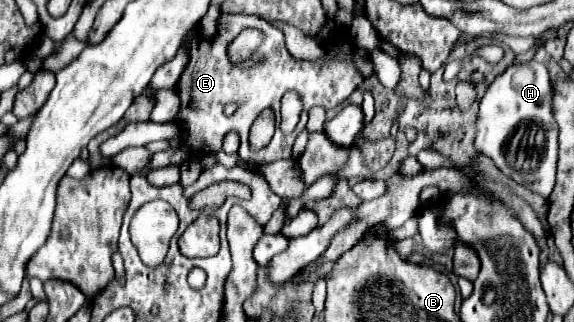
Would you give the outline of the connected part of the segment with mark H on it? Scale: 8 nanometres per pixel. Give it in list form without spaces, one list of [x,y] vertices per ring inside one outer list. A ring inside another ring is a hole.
[[[538,62],[512,64],[488,86],[480,100],[474,148],[490,156],[494,164],[516,182],[548,198],[556,180],[558,126],[552,110],[552,80],[548,68]]]

